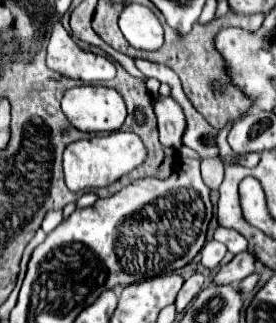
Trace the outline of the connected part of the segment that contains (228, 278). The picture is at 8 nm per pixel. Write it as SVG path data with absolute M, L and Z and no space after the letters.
M241 252L237 254L229 264L221 266L219 272L213 278L213 284L239 284L243 278L247 278L249 274L253 274L255 270L255 258L251 252Z

